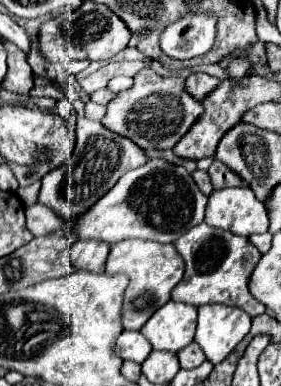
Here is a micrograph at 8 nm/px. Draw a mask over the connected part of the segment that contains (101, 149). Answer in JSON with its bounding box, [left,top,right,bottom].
[39,100,147,223]

